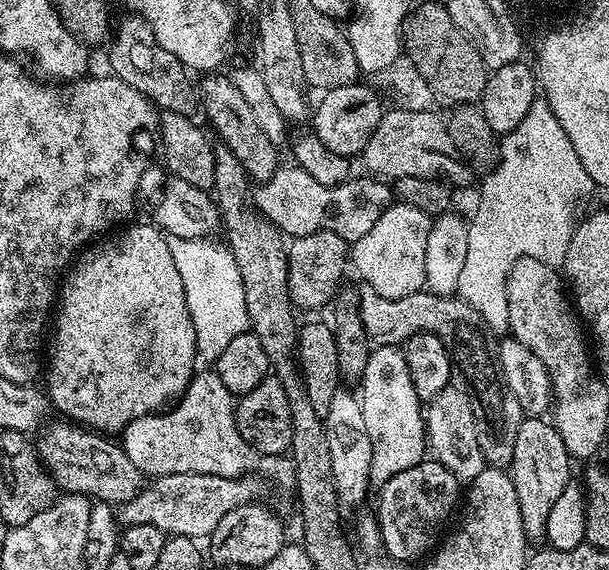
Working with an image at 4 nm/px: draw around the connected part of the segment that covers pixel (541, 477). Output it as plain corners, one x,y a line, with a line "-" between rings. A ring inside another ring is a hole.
539,416
524,417
523,423
517,428
513,460
509,473
513,480
513,488
517,488
517,504
521,510
521,524
528,539
546,539
549,512
553,512
553,504
557,496
565,492
565,488
572,485
571,453
565,448
565,440
556,432
550,421

